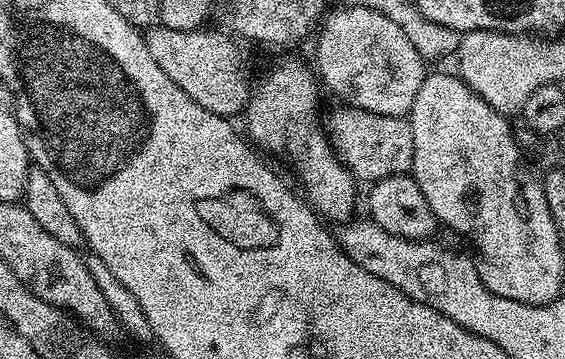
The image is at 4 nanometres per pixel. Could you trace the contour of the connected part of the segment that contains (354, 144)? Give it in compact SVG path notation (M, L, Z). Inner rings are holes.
M347 104L337 108L341 109L335 110L330 117L327 117L327 132L337 156L353 172L358 182L372 183L388 177L404 177L412 170L415 159L415 135L411 135L411 123L405 117L375 115Z

